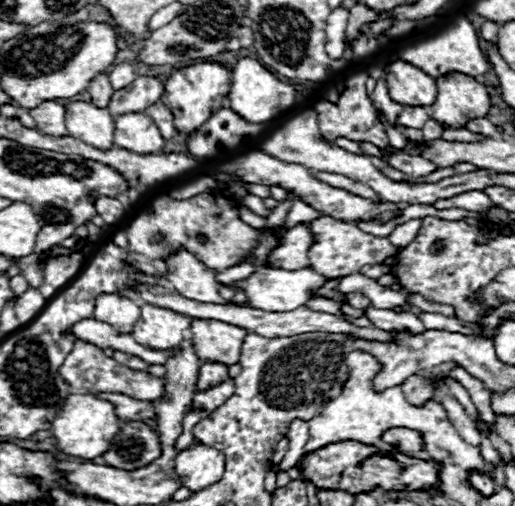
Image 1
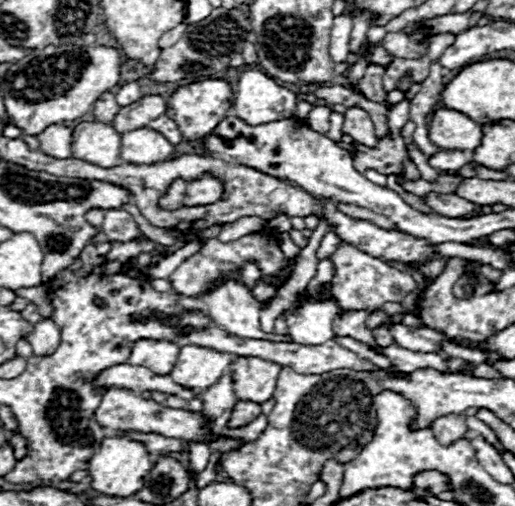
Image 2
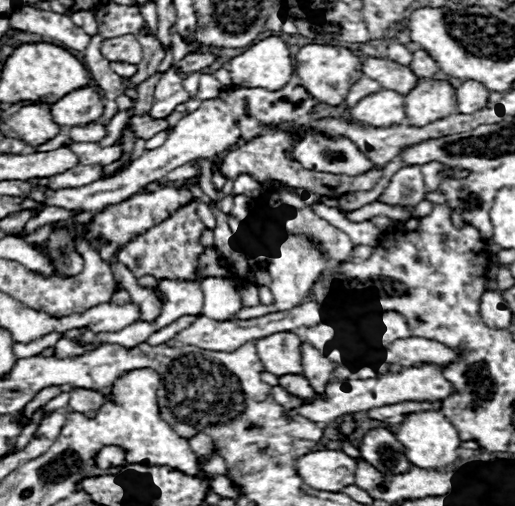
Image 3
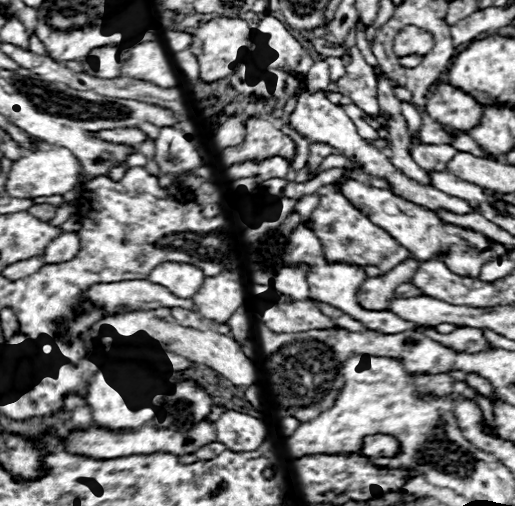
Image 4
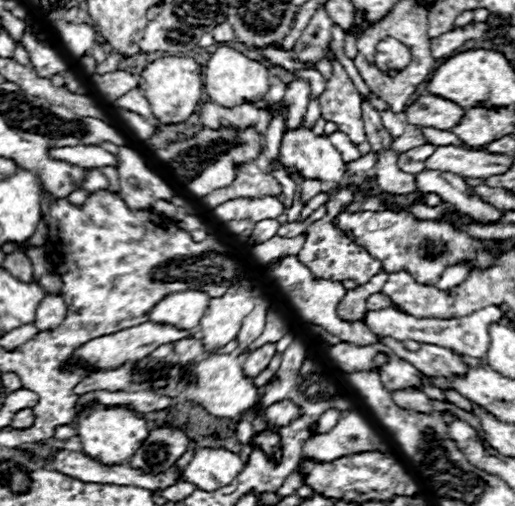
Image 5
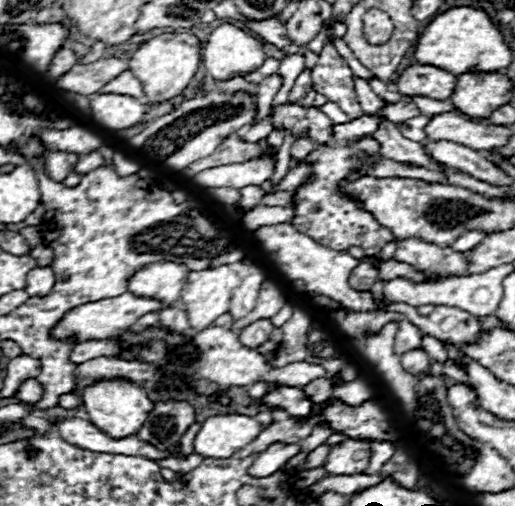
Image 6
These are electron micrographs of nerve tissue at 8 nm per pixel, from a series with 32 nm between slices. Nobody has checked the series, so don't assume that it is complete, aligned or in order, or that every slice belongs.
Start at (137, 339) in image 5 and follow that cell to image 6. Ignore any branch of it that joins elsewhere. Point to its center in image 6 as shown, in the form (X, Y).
(98, 319)

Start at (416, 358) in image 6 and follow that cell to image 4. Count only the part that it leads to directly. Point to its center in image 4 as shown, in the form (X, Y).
(429, 385)

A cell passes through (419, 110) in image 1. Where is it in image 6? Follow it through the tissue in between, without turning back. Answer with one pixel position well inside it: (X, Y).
(403, 110)

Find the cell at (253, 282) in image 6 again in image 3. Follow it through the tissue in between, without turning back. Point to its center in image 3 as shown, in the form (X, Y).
(318, 370)

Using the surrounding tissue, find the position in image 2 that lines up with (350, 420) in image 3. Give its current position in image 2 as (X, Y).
(197, 453)

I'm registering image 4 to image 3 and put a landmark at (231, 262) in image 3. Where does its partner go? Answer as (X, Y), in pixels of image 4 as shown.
(281, 244)

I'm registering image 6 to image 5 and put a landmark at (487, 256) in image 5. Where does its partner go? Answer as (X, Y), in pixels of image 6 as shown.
(506, 217)

